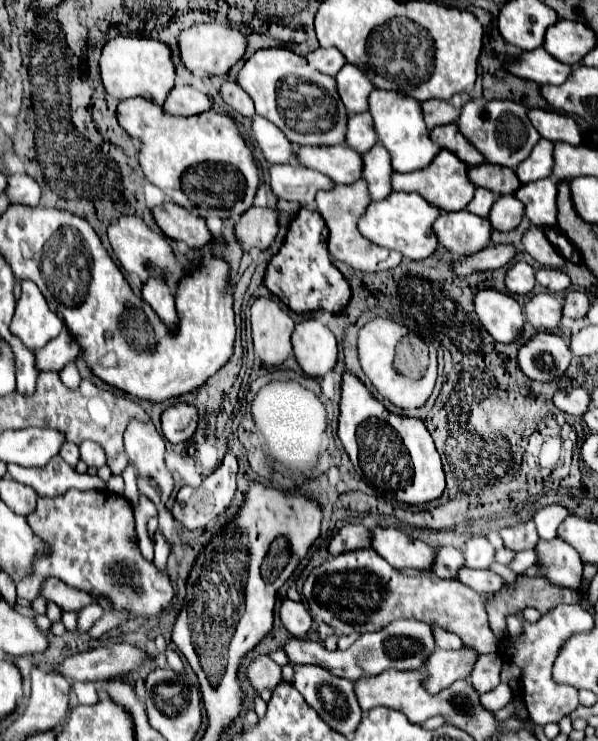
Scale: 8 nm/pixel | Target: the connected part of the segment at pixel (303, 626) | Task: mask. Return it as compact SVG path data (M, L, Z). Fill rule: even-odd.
M285 599L279 613L281 613L281 621L283 621L285 629L291 631L293 637L303 637L309 633L313 619L303 603L295 603L295 601Z

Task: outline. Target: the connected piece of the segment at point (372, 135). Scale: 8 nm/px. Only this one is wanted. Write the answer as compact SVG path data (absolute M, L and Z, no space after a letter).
M369 111L365 113L357 113L349 119L349 129L347 129L347 145L353 147L357 153L367 153L369 149L365 147L373 147L377 145L377 133L373 127L373 117Z

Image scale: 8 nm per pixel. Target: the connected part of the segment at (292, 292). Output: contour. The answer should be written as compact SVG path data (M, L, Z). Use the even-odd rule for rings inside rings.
M301 209L297 217L305 217L305 245L301 247L301 243L297 241L285 241L279 253L269 261L263 283L273 295L277 295L289 309L297 313L319 309L329 313L341 313L351 301L351 285L345 281L341 271L329 261L325 223L321 221L319 213L311 213L307 209Z

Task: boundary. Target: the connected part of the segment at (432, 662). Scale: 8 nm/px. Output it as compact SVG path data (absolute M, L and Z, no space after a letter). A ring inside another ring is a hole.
M463 645L457 651L437 649L437 653L433 653L433 657L429 657L425 663L425 671L429 673L425 687L429 687L429 693L439 693L453 681L467 679L473 671L473 665L477 663L477 655L479 653L469 645Z

